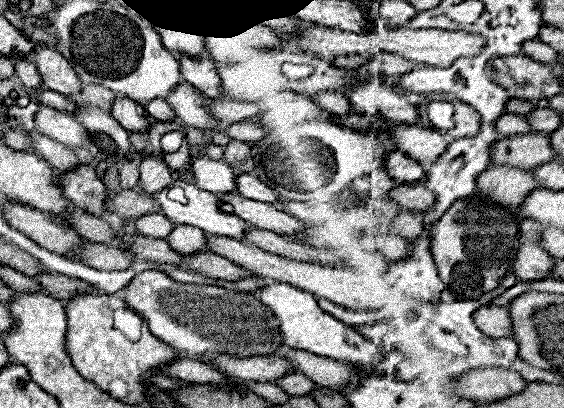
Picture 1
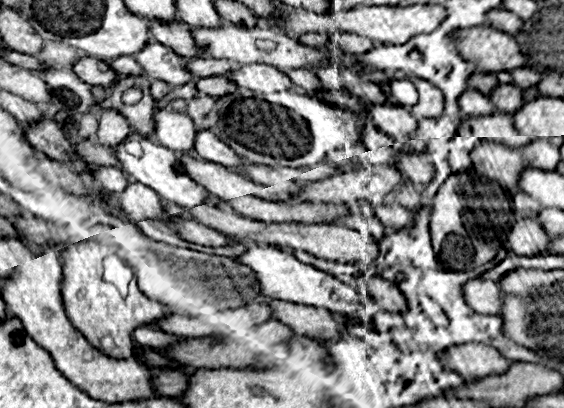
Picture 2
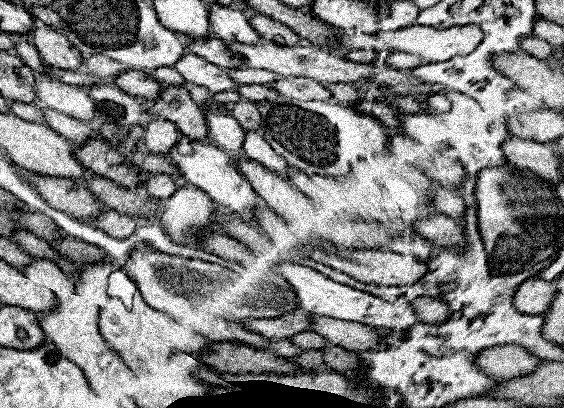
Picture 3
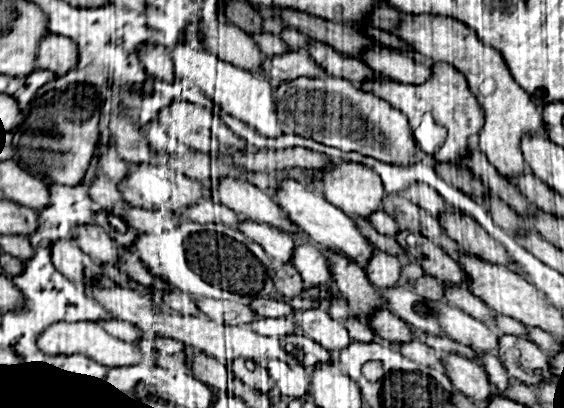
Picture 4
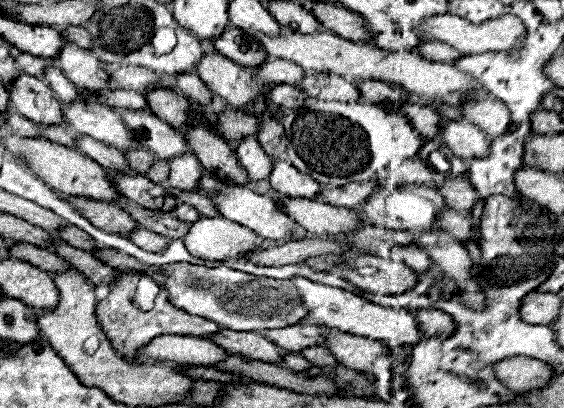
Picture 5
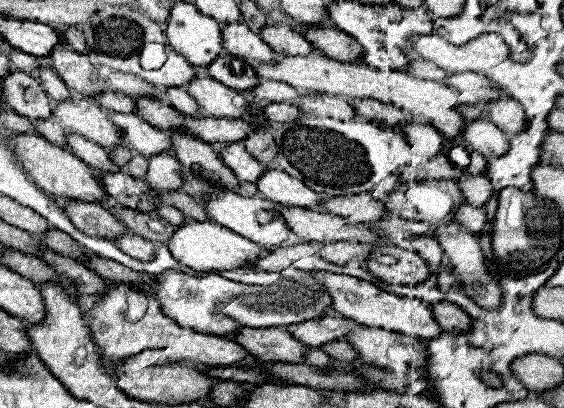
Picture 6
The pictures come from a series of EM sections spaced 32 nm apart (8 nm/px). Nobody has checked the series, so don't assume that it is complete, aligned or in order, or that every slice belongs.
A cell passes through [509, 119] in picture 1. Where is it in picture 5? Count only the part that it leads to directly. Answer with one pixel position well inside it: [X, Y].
[543, 123]

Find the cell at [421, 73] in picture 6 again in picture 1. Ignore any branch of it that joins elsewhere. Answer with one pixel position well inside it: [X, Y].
[393, 65]

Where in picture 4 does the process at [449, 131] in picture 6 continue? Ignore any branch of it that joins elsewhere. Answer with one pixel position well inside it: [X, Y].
[132, 266]

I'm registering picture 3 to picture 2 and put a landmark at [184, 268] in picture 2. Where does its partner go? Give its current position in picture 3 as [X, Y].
[197, 280]

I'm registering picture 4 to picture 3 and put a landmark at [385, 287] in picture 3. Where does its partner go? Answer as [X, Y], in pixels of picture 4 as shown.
[199, 105]

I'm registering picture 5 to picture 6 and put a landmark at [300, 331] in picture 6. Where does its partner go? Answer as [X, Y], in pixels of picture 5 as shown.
[283, 337]

